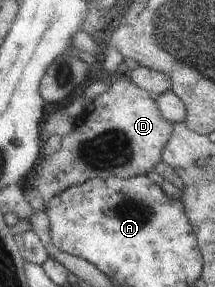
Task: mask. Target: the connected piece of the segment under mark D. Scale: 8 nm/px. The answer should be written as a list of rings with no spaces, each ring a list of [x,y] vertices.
[[[113,76],[106,81],[111,83],[110,87],[85,106],[84,113],[75,120],[74,131],[68,137],[61,138],[59,150],[56,152],[46,150],[37,166],[37,189],[47,204],[68,188],[91,179],[105,180],[111,177],[128,179],[148,175],[159,162],[163,161],[162,154],[174,133],[174,123],[162,115],[154,96],[138,87],[129,77]]]

